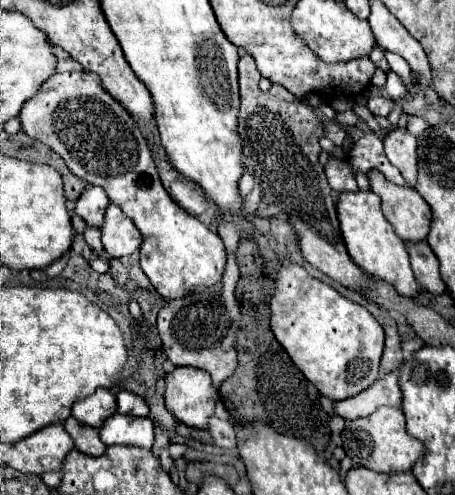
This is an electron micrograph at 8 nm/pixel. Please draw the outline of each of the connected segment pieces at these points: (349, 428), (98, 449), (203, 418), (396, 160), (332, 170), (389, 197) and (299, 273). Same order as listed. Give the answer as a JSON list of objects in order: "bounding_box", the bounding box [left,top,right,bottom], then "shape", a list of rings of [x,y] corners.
[{"bounding_box":[342,406,424,474],"shape":[[[392,406],[378,408],[366,418],[346,422],[346,428],[342,432],[342,448],[352,458],[354,466],[364,466],[364,468],[370,468],[374,472],[384,472],[384,474],[398,474],[398,472],[412,470],[414,462],[424,452],[424,446],[420,444],[420,440],[412,438],[406,432],[402,410],[392,408]]]},{"bounding_box":[64,416,106,456],"shape":[[[70,416],[70,418],[64,422],[64,428],[66,428],[66,432],[72,436],[76,450],[80,450],[80,452],[84,452],[84,454],[88,454],[88,456],[102,456],[102,454],[104,454],[106,446],[102,444],[102,440],[100,440],[96,428],[86,426],[86,424],[80,424],[74,416]]]},{"bounding_box":[164,366,218,428],"shape":[[[176,366],[164,376],[164,382],[166,408],[176,416],[176,420],[194,428],[206,428],[218,402],[218,392],[214,390],[208,372]]]},{"bounding_box":[382,128,416,186],"shape":[[[394,128],[382,138],[382,142],[388,160],[402,172],[408,186],[416,186],[416,138],[402,128]]]},{"bounding_box":[324,156,356,192],"shape":[[[330,156],[330,160],[324,166],[326,178],[330,182],[330,188],[336,192],[356,192],[356,178],[348,164],[348,160],[340,160],[336,156]]]},{"bounding_box":[368,172,430,242],"shape":[[[368,172],[370,190],[382,198],[382,210],[394,232],[406,242],[426,240],[430,226],[430,206],[414,188],[396,186],[382,172]]]},{"bounding_box":[270,266,384,400],"shape":[[[280,266],[270,312],[276,340],[322,396],[346,400],[366,390],[378,378],[384,348],[382,326],[364,306],[350,302],[328,284],[312,278],[302,266]]]}]

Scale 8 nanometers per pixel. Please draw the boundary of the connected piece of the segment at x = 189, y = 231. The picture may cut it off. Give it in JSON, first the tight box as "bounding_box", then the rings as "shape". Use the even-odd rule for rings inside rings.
{"bounding_box":[20,72,226,300],"shape":[[[56,72],[36,96],[24,102],[20,112],[22,130],[52,148],[68,164],[70,172],[92,186],[102,186],[110,202],[118,204],[144,234],[140,266],[154,288],[166,300],[182,298],[196,286],[220,282],[226,266],[226,250],[218,232],[184,212],[164,190],[146,140],[126,112],[92,72]]]}

